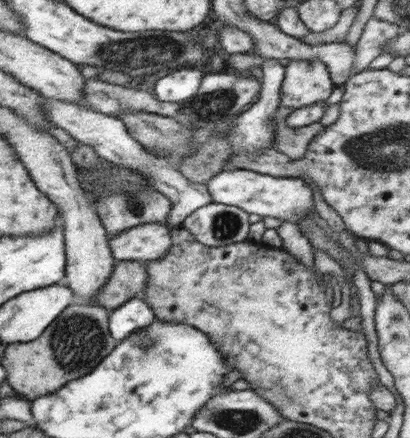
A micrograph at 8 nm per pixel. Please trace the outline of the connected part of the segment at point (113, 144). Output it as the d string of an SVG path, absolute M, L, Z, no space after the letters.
M42 95L41 97L44 98L44 102L42 102L44 114L47 114L47 118L57 127L65 130L73 139L85 142L89 146L94 146L94 149L105 160L141 173L144 179L147 179L148 185L151 185L154 190L161 192L171 200L173 210L171 210L169 221L167 221L169 227L183 225L187 216L191 216L199 208L211 203L205 183L189 181L178 169L178 165L171 163L171 159L151 153L145 145L135 140L134 136L131 136L130 129L118 116L114 117L95 111L87 105L82 106L68 100L46 98L46 96Z

